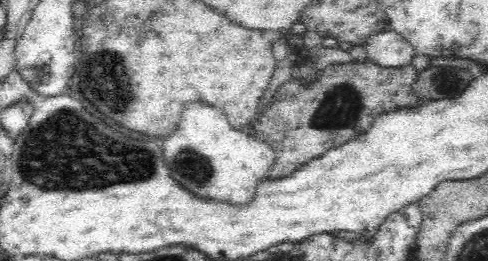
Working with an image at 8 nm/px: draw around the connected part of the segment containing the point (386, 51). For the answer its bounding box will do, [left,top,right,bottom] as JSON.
[365,28,415,68]

